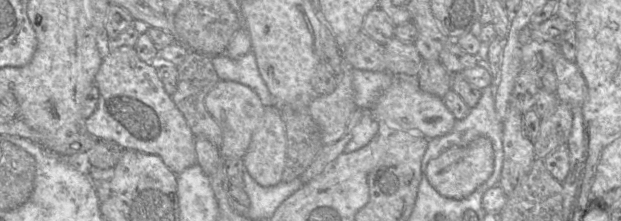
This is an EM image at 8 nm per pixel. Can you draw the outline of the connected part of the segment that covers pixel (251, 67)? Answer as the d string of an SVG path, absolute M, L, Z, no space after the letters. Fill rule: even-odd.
M249 52L237 60L224 55L212 56L212 64L220 81L236 82L251 88L257 93L265 107L282 106L282 103L270 93L261 77L255 55Z

